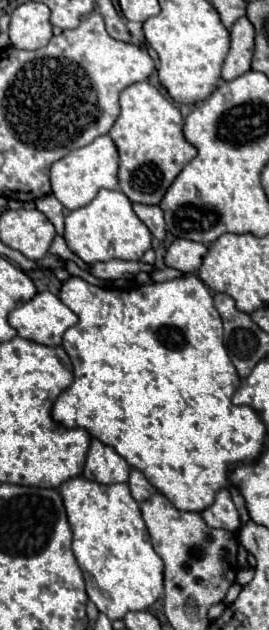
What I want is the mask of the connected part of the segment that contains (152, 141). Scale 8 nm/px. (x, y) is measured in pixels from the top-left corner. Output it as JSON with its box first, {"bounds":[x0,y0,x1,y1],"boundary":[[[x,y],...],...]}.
{"bounds":[108,82,196,204],"boundary":[[[136,82],[128,88],[122,90],[120,94],[120,116],[114,122],[112,130],[108,132],[110,138],[114,140],[118,154],[120,154],[120,170],[118,170],[118,182],[120,190],[128,196],[130,202],[140,202],[140,204],[158,204],[162,196],[166,194],[168,186],[174,182],[178,172],[196,156],[196,148],[190,146],[184,136],[182,136],[182,114],[180,110],[164,98],[152,84],[148,82]]]}

